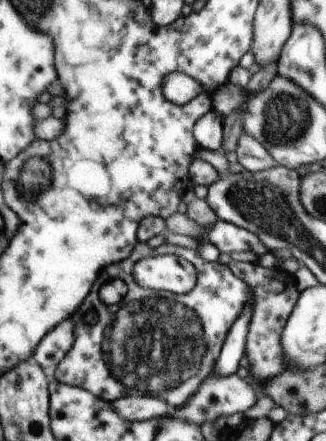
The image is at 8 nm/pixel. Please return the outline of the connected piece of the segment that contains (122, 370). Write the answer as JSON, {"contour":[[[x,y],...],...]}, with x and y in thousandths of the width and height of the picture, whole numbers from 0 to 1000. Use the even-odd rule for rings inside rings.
{"contour":[[[423,549],[405,576],[362,599],[344,599],[319,621],[307,621],[307,630],[368,633],[393,649],[393,662],[368,685],[337,694],[319,694],[301,680],[301,658],[270,667],[252,712],[288,703],[301,712],[301,730],[270,739],[245,717],[233,717],[233,735],[221,730],[218,787],[172,828],[166,853],[181,868],[255,880],[334,914],[393,896],[472,896],[503,902],[525,925],[558,921],[653,839],[712,730],[773,678],[758,642],[724,630],[696,601],[669,592],[638,594],[598,567],[528,551],[457,560]],[[479,578],[540,578],[574,590],[598,608],[607,633],[598,646],[571,667],[537,671],[442,655],[420,644],[402,624],[414,594]],[[362,735],[368,753],[356,748]]]}

